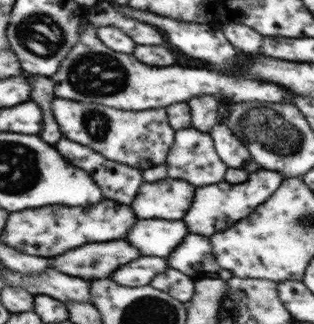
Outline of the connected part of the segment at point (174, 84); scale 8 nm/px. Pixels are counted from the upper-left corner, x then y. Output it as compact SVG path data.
M86 24L72 52L51 77L58 98L74 98L78 102L98 102L118 110L148 110L166 108L174 103L187 102L200 94L222 94L234 102L288 102L286 92L276 84L224 76L204 68L166 66L154 68L138 62L132 54L118 54L96 36L96 26Z

